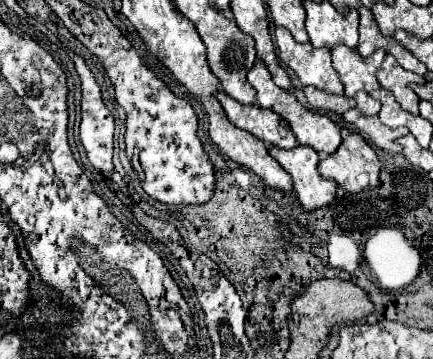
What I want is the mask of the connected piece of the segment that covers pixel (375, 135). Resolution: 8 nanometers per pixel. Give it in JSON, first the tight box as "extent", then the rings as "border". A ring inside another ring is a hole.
{"extent":[342,110,408,152],"border":[[[348,110],[342,114],[342,118],[356,126],[358,132],[362,132],[372,144],[376,144],[378,148],[384,148],[388,152],[402,152],[400,144],[396,142],[396,138],[408,134],[406,128],[388,128],[380,122],[378,116],[362,116],[360,112],[356,110]]]}

